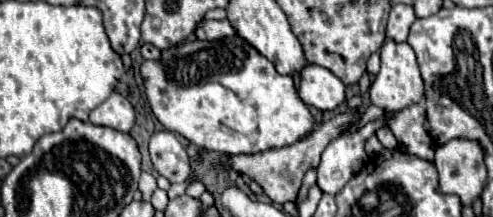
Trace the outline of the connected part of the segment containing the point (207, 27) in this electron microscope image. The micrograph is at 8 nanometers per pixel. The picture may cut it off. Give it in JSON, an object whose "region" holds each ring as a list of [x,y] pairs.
{"region":[[[224,19],[224,21],[200,21],[194,35],[196,35],[196,39],[202,39],[202,41],[216,41],[222,37],[232,37],[234,29],[230,27],[228,19]]]}

